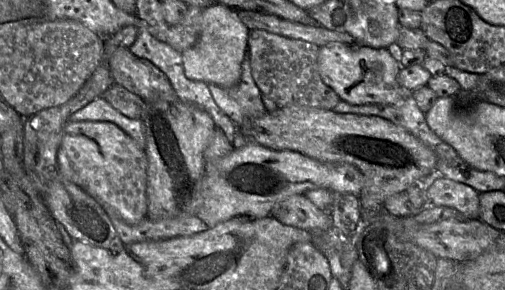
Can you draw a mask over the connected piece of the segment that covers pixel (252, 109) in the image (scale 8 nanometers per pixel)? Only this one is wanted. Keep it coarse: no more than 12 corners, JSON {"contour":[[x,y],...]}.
{"contour":[[248,58],[239,82],[208,84],[218,107],[240,126],[268,113]]}

